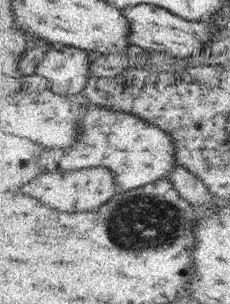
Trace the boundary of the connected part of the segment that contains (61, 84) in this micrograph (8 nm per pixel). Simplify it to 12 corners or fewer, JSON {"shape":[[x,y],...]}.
{"shape":[[55,44],[35,75],[62,96],[82,96],[89,50]]}

